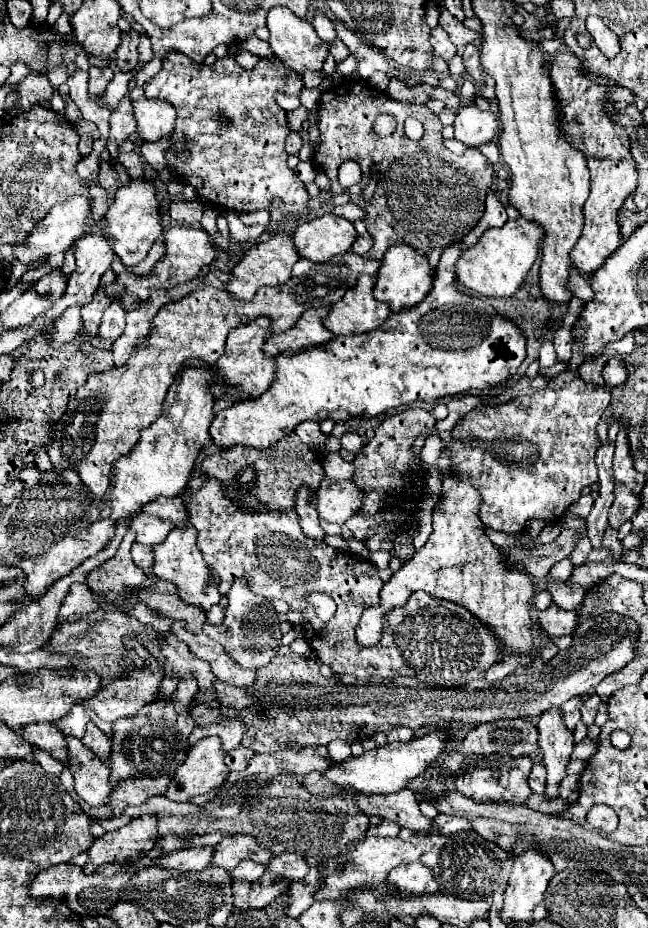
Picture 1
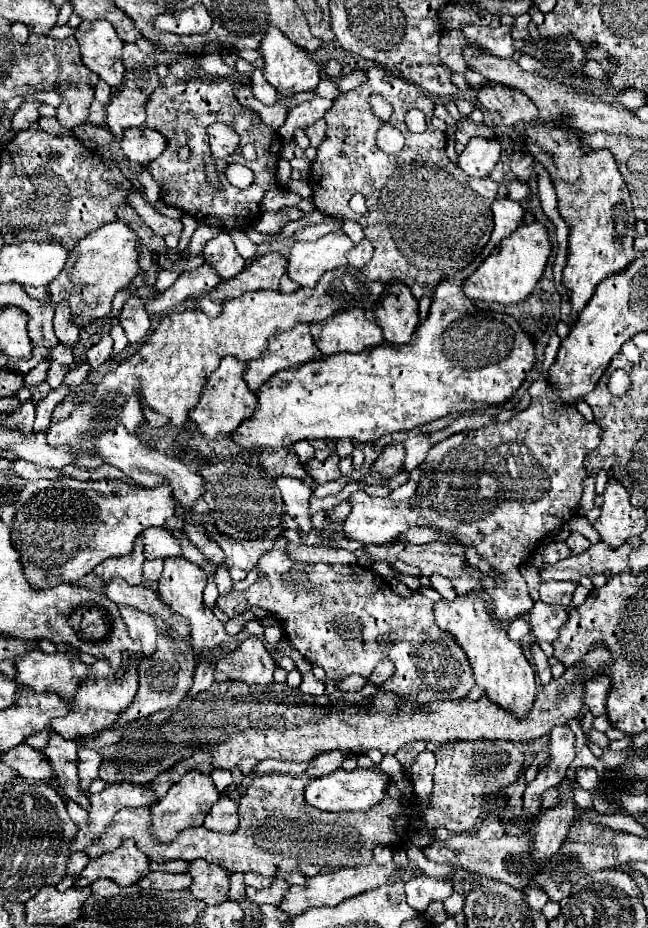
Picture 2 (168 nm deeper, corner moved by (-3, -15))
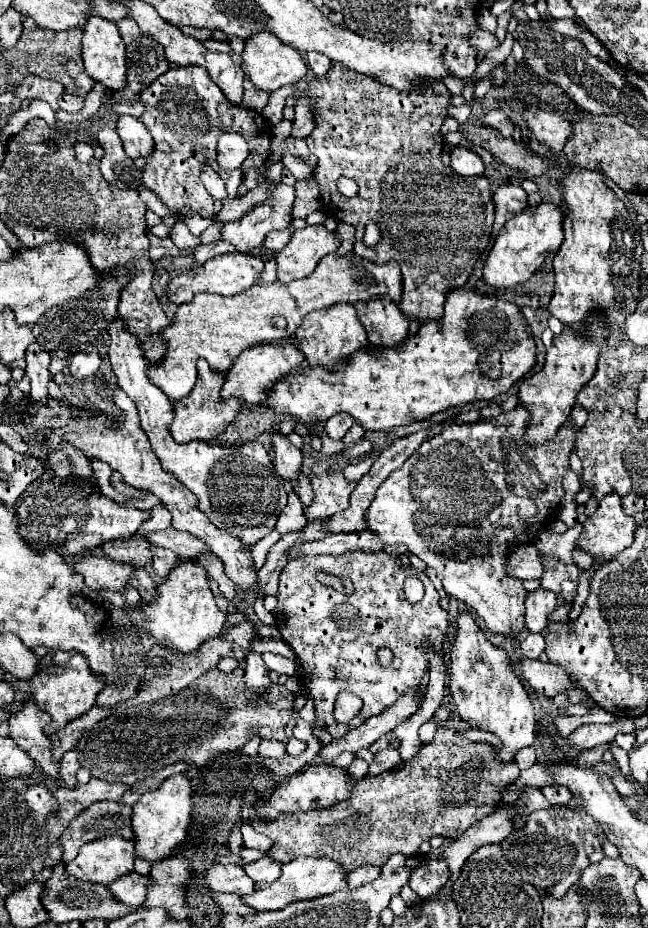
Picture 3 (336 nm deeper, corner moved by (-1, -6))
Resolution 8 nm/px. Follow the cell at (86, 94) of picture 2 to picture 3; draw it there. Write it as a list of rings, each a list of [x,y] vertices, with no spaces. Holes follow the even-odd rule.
[[[28,74],[24,82],[16,88],[18,98],[28,98],[28,100],[46,100],[54,110],[58,110],[58,98],[66,92],[66,88],[50,78],[40,78],[36,74]]]

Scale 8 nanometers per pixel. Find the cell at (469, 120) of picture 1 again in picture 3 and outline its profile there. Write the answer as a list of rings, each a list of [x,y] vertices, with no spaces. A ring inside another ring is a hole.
[[[456,146],[452,150],[452,162],[450,166],[454,168],[456,174],[462,174],[462,176],[478,176],[484,172],[484,160],[472,152],[470,148],[466,146]]]

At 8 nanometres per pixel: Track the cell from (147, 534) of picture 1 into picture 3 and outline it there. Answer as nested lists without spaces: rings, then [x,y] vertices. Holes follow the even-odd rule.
[[[172,526],[166,530],[160,530],[160,532],[148,532],[144,538],[154,546],[162,546],[162,548],[176,552],[180,558],[194,558],[194,554],[210,552],[210,548],[200,538],[180,532]]]

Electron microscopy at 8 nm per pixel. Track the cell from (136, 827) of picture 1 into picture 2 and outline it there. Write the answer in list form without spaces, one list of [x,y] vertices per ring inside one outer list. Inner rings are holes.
[[[124,839],[118,849],[104,853],[92,859],[84,871],[74,881],[76,887],[88,887],[96,879],[104,877],[118,885],[134,885],[138,879],[150,873],[150,859],[132,843],[132,839]]]

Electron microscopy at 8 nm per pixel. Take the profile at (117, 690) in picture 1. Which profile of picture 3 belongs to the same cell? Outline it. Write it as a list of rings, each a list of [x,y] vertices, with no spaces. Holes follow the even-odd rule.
[[[74,654],[66,664],[62,666],[48,666],[38,676],[30,680],[30,688],[34,694],[34,702],[52,716],[52,724],[46,726],[46,734],[52,736],[54,732],[62,730],[62,726],[70,724],[72,720],[86,714],[94,704],[96,696],[104,690],[104,680],[100,674],[92,672],[88,666],[88,660],[84,654]]]

